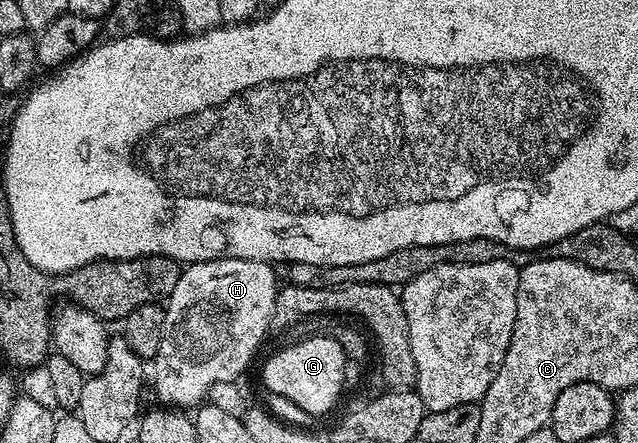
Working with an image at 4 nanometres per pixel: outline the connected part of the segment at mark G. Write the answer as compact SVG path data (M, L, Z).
M311 335L283 348L283 351L276 352L262 367L262 383L267 387L266 391L271 395L288 397L289 401L294 401L313 417L328 414L337 405L338 398L344 395L344 367L347 361L344 350L327 335Z

